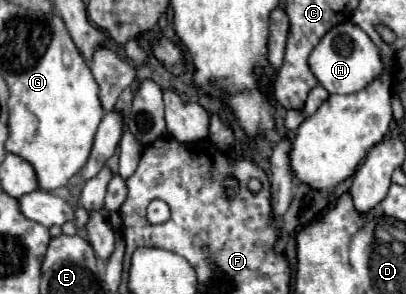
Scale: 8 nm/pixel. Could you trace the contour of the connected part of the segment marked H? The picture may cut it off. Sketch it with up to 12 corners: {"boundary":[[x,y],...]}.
{"boundary":[[356,24],[324,34],[310,68],[330,94],[352,94],[388,66]]}

